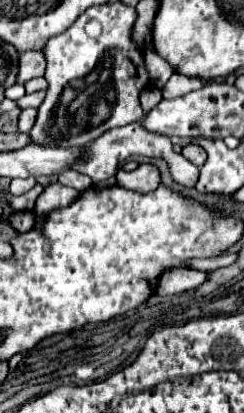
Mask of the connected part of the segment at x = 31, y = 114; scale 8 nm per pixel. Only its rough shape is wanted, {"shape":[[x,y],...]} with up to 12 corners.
{"shape":[[21,110],[19,132],[29,132],[37,110]]}

